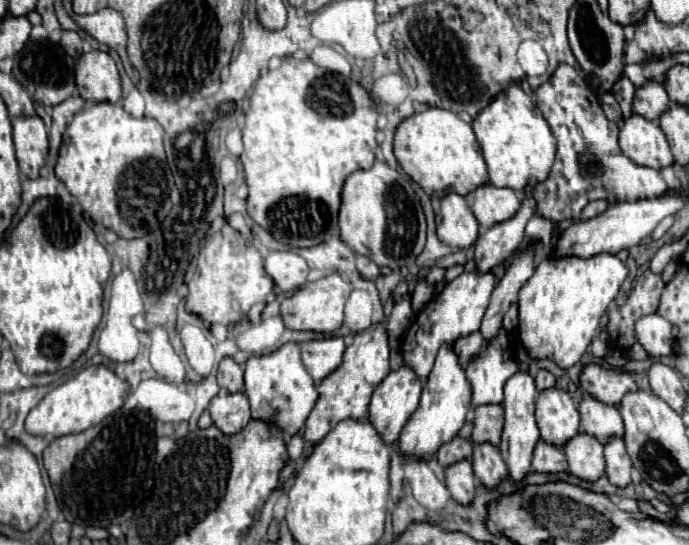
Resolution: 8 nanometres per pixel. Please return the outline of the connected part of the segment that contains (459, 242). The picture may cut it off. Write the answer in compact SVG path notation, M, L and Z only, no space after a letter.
M447 193L441 199L441 211L435 221L439 241L453 249L469 249L479 235L479 225L473 211L467 207L465 197L457 193Z

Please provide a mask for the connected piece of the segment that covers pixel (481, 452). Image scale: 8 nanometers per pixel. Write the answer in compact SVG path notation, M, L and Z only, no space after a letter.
M491 443L475 445L473 451L473 473L483 483L485 489L495 489L507 477L507 465L501 459L501 453Z

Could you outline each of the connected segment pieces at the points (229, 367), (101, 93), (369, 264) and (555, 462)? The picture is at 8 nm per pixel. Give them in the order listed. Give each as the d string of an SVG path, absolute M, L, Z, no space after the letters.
M225 357L217 369L217 383L229 393L243 391L243 367L237 365L231 357Z
M83 53L75 65L75 83L85 101L117 103L121 99L121 79L109 53Z
M357 255L357 271L363 279L369 279L369 281L375 281L381 275L381 269L371 259L367 259L363 255Z
M539 441L531 461L531 469L537 473L563 473L567 471L567 457L563 449Z

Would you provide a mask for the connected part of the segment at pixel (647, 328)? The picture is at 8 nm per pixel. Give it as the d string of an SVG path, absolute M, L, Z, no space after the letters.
M653 313L635 323L637 341L645 347L651 357L663 357L673 353L673 335L671 323L661 315Z

